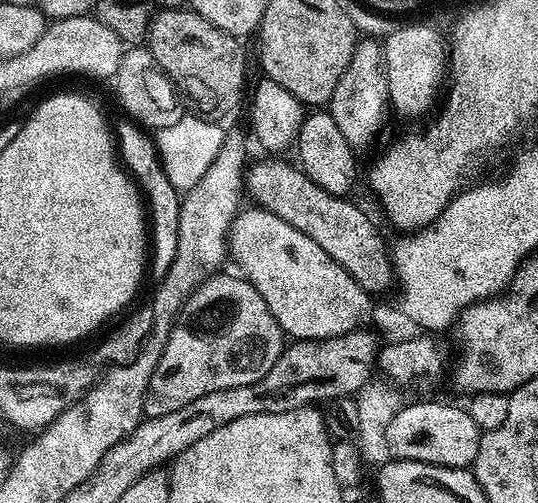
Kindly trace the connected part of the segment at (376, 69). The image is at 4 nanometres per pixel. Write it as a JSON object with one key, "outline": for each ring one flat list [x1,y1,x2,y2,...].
{"outline":[[366,38,359,39,358,45,352,50,352,62,348,62,348,70,340,74,340,82,336,82,336,90,332,90,328,111,332,118,336,118,336,126,340,126,344,138,348,138,355,150,362,150,377,138,378,131,386,120,386,108,388,112,389,104,390,95,382,44]]}

